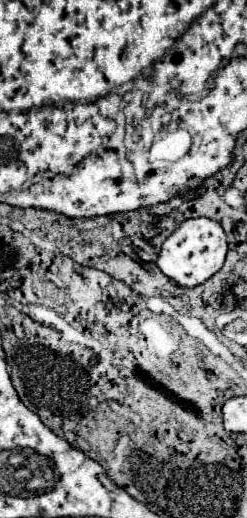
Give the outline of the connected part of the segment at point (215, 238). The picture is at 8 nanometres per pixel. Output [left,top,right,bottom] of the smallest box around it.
[157,217,227,287]

